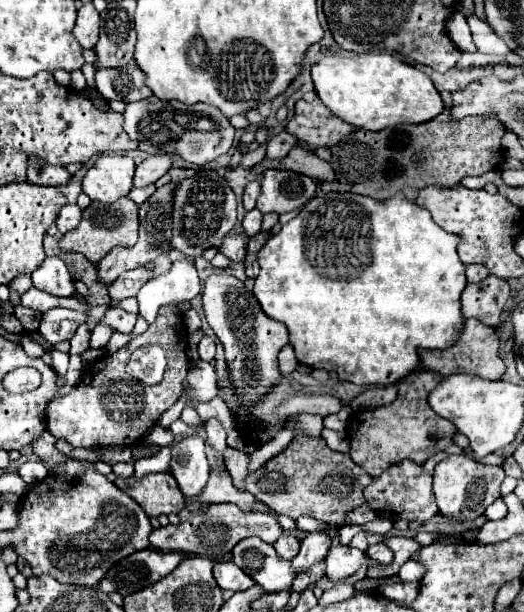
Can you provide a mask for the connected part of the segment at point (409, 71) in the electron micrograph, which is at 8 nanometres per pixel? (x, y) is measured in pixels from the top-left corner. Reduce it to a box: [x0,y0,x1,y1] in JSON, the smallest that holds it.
[311,53,445,131]

